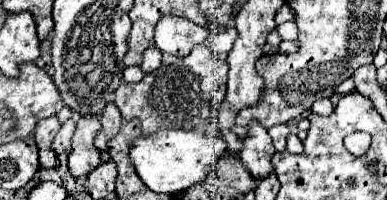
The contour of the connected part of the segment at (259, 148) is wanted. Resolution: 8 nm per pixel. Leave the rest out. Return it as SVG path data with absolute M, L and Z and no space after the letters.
M249 122L247 136L241 138L241 146L243 148L239 152L239 158L253 178L263 178L273 172L271 158L275 154L275 148L265 126L259 126L259 122Z

